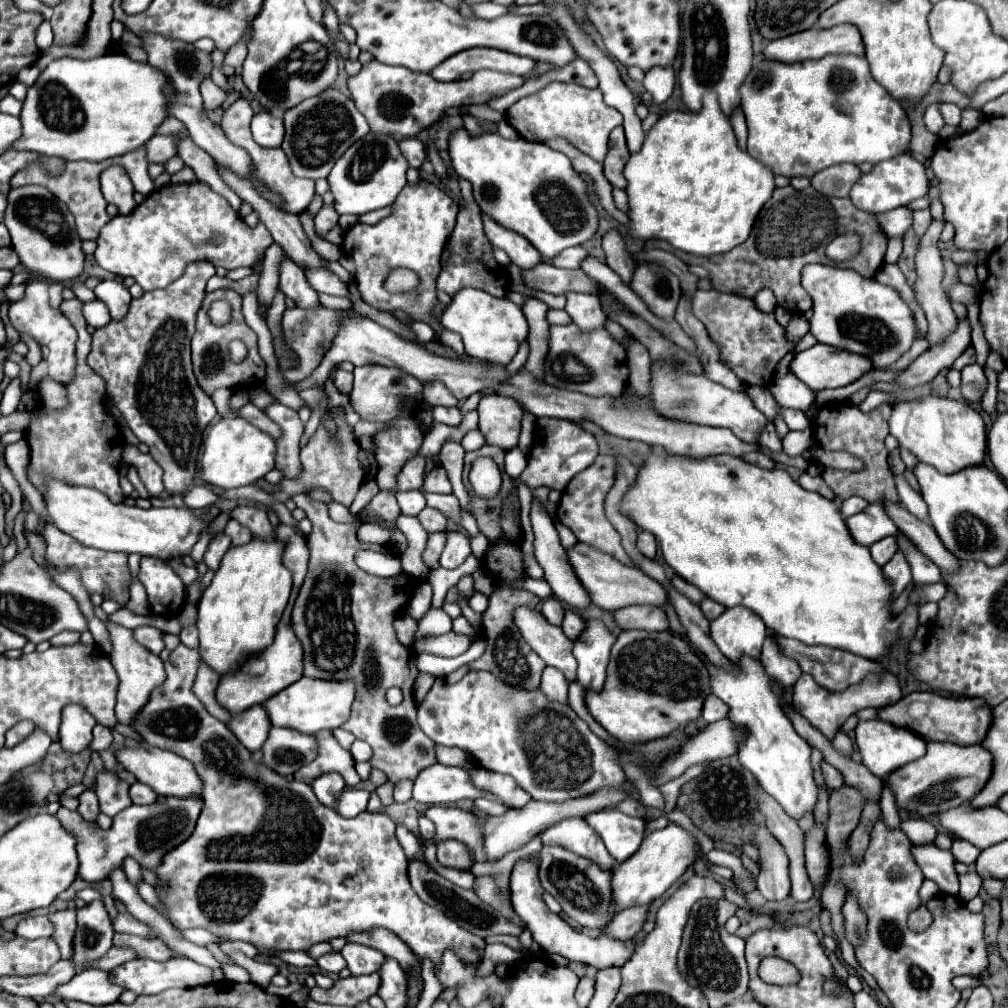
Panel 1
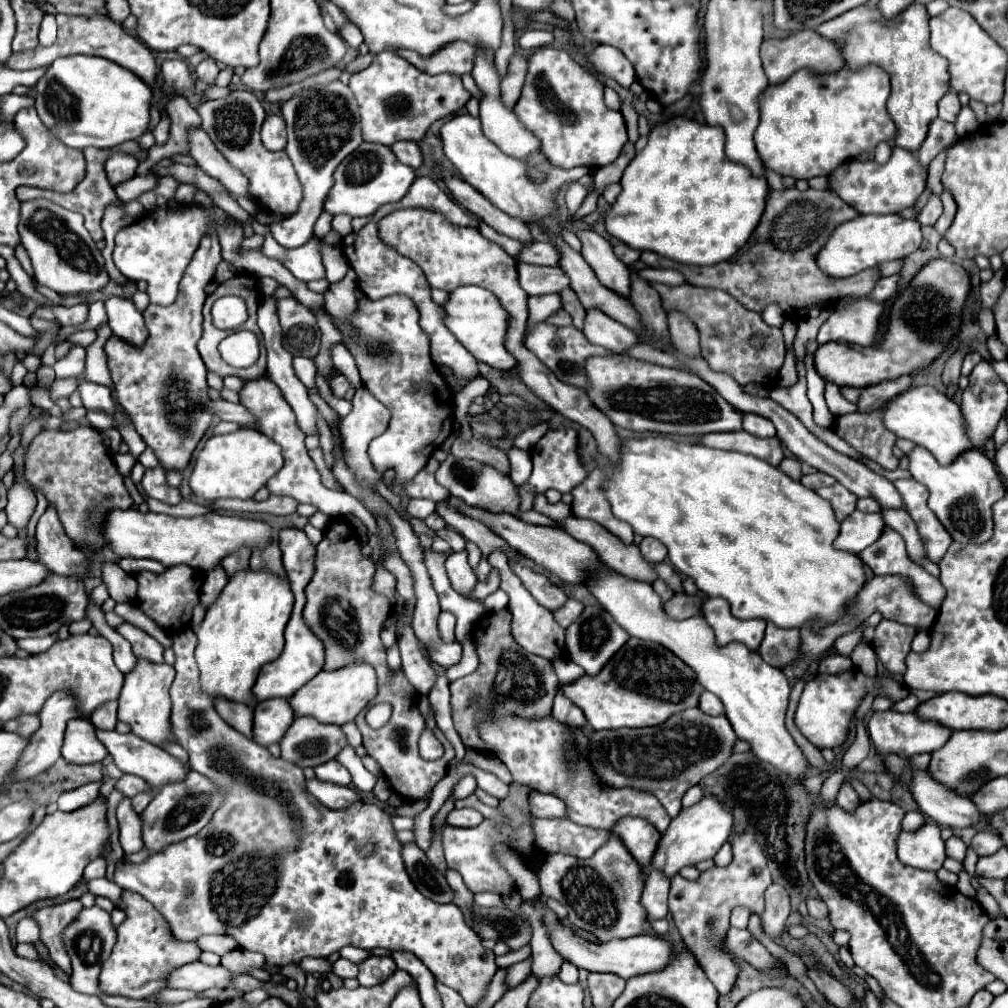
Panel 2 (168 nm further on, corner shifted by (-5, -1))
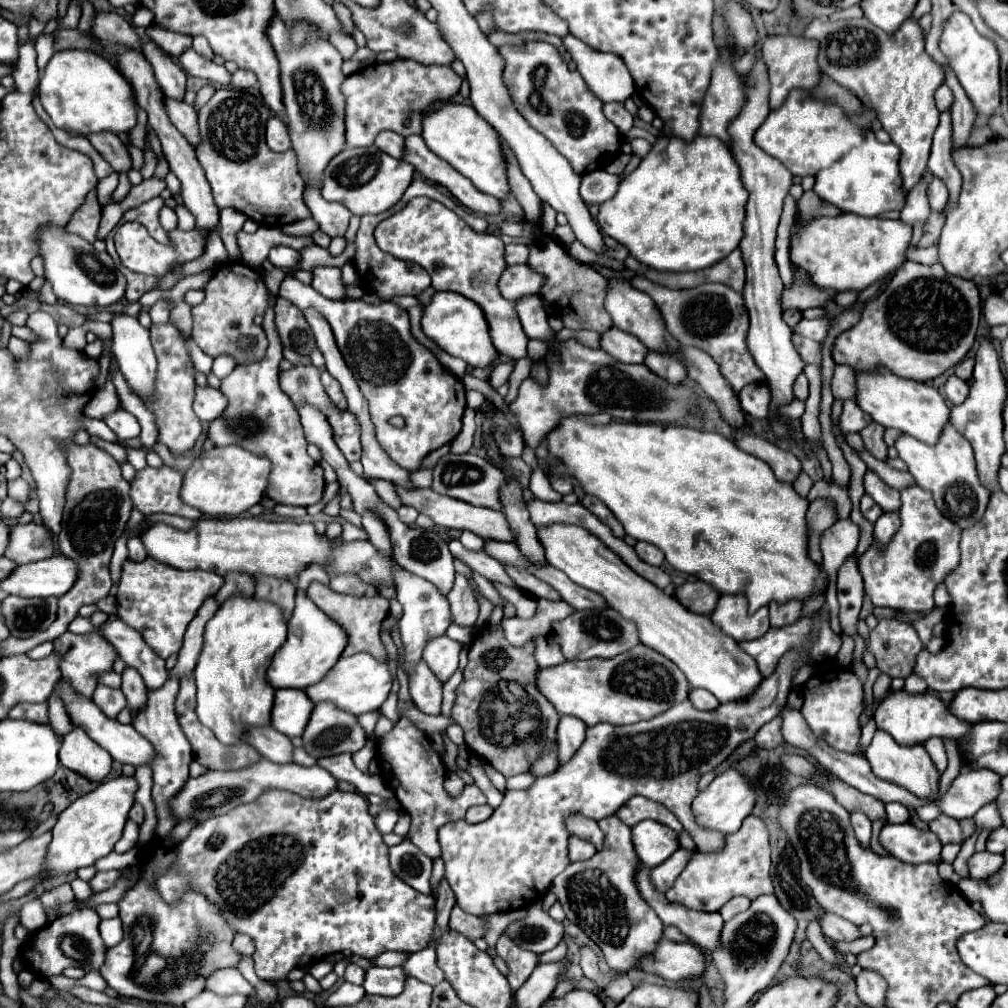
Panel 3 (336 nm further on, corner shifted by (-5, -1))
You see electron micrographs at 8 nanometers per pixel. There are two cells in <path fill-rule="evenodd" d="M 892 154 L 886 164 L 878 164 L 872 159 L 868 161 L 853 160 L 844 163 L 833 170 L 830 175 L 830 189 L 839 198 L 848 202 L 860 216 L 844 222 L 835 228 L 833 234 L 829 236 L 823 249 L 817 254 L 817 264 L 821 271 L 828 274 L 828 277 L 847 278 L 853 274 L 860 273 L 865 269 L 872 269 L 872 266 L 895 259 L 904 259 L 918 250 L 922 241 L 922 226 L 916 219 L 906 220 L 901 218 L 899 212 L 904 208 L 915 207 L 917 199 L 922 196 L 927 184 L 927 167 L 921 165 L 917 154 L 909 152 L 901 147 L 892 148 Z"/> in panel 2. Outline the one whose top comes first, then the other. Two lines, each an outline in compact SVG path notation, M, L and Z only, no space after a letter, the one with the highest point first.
M901 147L892 148L886 164L853 160L833 170L830 175L830 189L839 198L848 202L860 215L899 214L904 208L915 207L927 184L927 167L921 165L917 154Z
M899 214L860 215L835 228L823 249L817 254L817 264L828 277L847 278L872 266L895 259L904 259L918 250L922 241L922 226L916 219L906 220Z

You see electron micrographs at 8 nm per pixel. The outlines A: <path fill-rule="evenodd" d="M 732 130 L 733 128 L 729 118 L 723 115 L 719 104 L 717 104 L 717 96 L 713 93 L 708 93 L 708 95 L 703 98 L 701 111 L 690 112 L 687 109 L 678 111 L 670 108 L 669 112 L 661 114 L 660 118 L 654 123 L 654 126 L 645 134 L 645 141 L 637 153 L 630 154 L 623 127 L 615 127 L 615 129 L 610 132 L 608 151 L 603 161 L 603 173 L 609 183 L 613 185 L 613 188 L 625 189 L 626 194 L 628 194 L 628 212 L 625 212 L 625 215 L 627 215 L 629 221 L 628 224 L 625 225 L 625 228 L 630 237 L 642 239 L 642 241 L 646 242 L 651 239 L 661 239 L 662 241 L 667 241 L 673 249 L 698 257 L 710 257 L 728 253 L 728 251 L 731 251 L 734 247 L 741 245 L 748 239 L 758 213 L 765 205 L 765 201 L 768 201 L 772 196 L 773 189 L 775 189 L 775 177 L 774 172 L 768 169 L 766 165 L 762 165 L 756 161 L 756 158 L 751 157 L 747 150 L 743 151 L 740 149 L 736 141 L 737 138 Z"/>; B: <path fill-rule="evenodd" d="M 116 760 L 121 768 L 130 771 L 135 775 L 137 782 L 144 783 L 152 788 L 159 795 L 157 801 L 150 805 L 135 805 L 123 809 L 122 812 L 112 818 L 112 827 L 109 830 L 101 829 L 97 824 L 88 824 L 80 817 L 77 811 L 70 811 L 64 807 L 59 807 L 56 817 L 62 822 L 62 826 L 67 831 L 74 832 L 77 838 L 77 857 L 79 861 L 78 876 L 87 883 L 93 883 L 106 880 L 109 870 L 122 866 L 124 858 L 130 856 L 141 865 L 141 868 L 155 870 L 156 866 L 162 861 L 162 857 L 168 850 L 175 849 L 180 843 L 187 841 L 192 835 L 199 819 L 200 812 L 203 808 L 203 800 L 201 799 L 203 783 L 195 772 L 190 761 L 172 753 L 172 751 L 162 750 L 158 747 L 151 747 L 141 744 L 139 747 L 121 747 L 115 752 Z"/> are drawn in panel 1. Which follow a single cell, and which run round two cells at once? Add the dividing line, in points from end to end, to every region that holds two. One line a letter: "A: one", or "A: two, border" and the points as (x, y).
A: two, border (630, 154), (622, 171), (626, 181), (625, 188)
B: two, border (159, 796), (161, 794), (181, 797), (200, 796)

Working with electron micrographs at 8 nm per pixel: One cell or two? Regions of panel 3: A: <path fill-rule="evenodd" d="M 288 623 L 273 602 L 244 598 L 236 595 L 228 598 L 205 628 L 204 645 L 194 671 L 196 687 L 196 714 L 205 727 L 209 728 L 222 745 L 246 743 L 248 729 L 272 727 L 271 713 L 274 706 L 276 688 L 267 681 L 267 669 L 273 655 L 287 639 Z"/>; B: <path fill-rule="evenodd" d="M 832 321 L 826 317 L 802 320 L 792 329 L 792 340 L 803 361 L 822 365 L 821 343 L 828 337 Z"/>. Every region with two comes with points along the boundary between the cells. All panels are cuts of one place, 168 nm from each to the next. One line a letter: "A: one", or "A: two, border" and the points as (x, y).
A: one
B: two, border (794, 333), (807, 337), (820, 343)

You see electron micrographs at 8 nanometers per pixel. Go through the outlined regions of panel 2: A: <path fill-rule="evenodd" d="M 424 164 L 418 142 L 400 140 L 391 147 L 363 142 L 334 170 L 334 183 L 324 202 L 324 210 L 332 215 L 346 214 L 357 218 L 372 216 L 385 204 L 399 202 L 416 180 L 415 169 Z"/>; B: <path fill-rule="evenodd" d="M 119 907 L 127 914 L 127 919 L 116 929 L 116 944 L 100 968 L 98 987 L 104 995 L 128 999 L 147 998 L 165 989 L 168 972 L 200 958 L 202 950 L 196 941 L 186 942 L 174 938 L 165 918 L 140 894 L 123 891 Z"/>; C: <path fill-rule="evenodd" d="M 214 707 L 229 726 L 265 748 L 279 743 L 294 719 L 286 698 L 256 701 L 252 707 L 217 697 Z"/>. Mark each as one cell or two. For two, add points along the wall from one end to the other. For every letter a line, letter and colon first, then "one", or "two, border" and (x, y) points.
A: two, border (390, 147), (398, 161), (414, 169)
B: one
C: two, border (252, 707), (252, 722), (252, 737)

